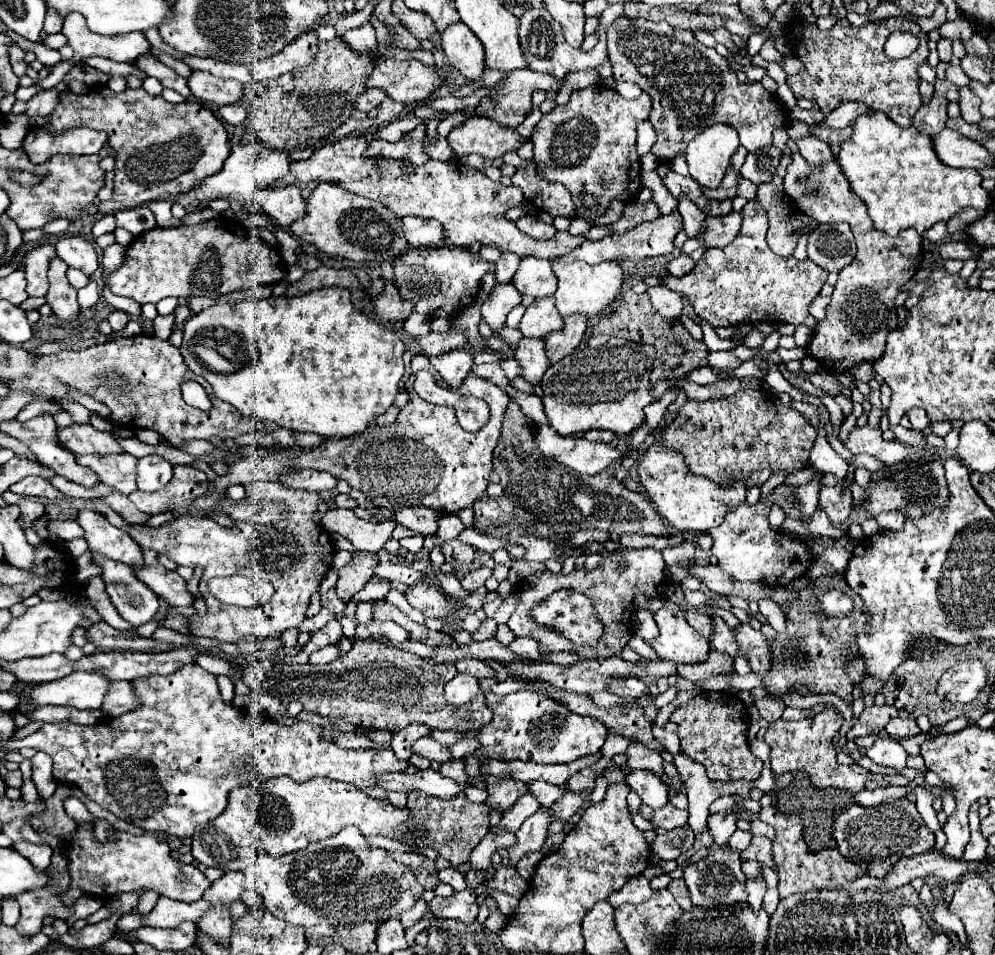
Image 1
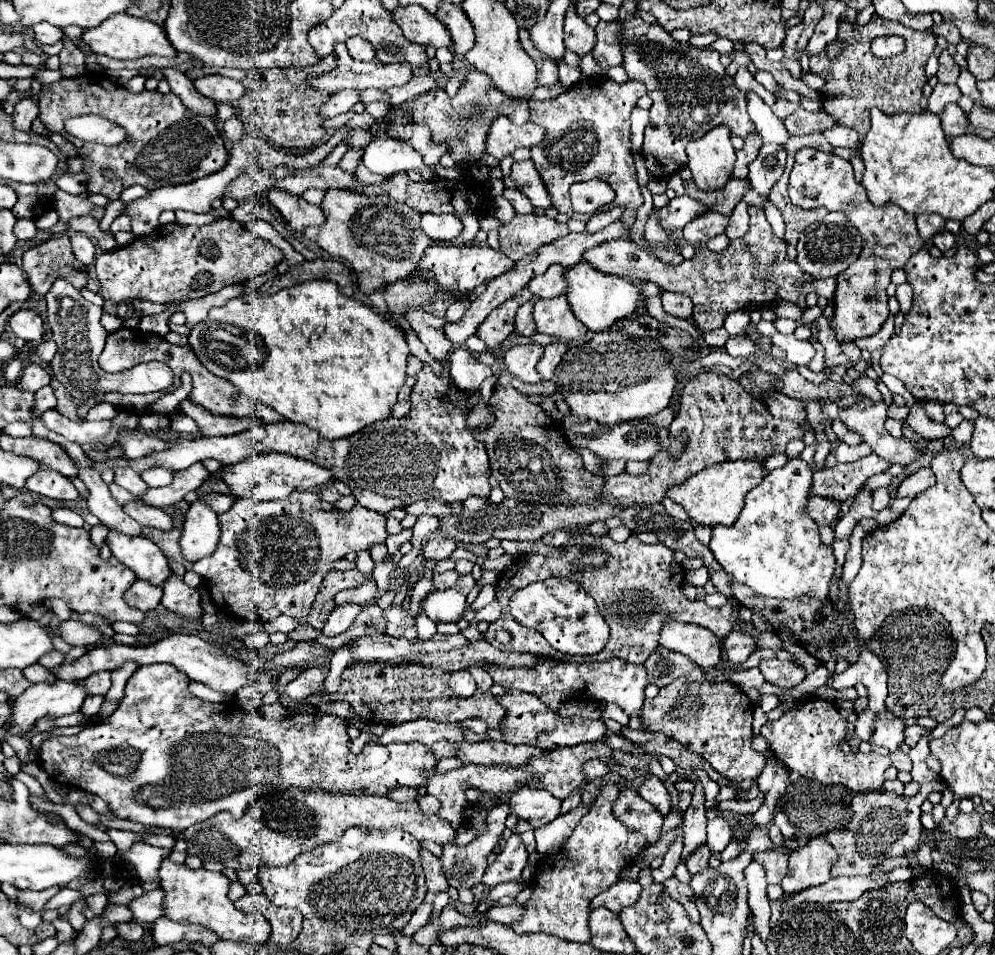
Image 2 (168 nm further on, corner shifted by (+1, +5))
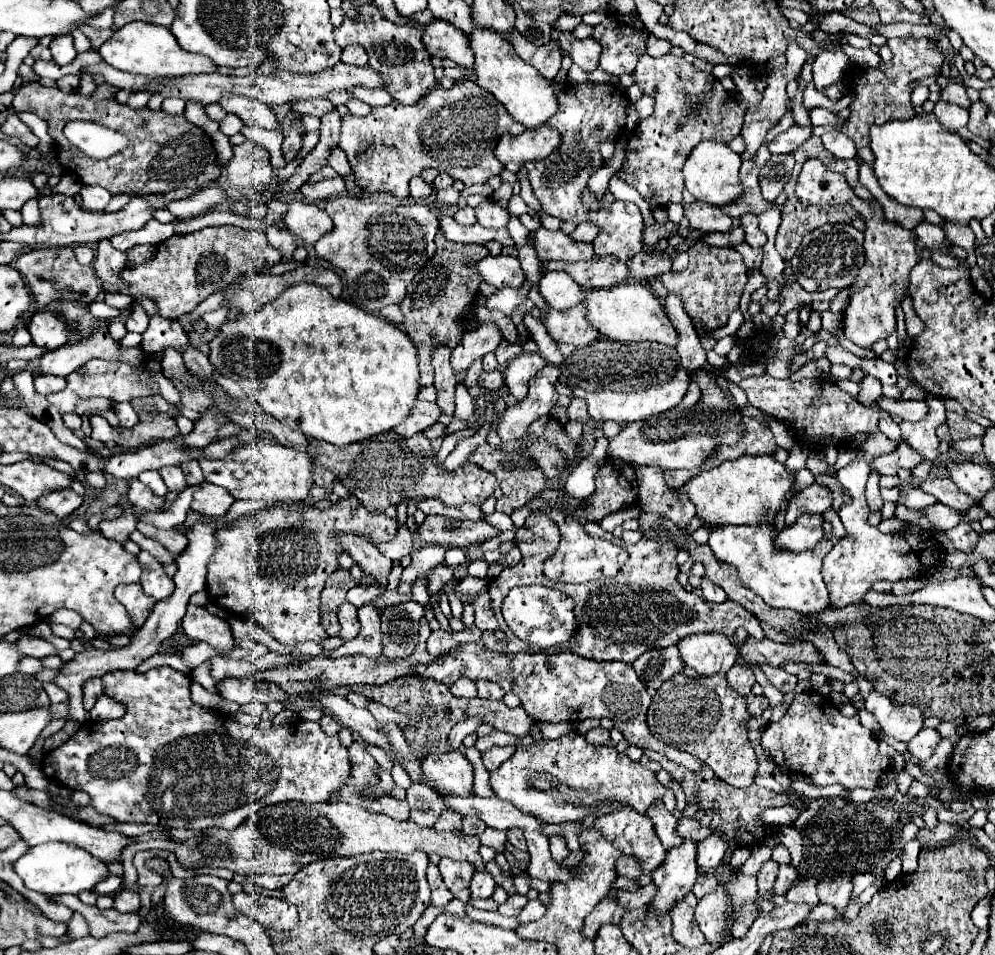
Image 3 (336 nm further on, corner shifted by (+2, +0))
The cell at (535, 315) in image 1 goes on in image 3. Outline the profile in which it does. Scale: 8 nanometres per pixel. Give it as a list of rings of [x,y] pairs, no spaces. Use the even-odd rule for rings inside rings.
[[[578,304],[576,308],[570,308],[566,312],[550,308],[544,326],[556,342],[568,342],[574,344],[576,348],[584,348],[600,336],[598,330],[586,320],[584,304]]]

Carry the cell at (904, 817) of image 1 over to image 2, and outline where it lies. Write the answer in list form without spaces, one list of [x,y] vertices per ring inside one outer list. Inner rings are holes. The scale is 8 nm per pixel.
[[[929,735],[921,737],[915,747],[911,747],[909,757],[911,757],[912,769],[910,774],[912,779],[920,783],[920,790],[915,797],[903,797],[895,795],[889,791],[869,791],[869,793],[855,793],[851,799],[849,811],[851,819],[847,827],[843,829],[833,829],[827,833],[827,841],[835,847],[839,853],[839,859],[835,861],[835,867],[831,869],[833,877],[855,877],[855,875],[869,875],[879,863],[883,863],[885,857],[901,857],[903,851],[911,853],[919,849],[921,835],[923,835],[923,825],[921,825],[921,803],[927,800],[929,791],[943,792],[947,784],[940,775],[930,770],[925,763],[925,757],[929,755]]]

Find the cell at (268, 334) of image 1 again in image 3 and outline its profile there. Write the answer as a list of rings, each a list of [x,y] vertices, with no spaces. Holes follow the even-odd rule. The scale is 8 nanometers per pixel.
[[[296,284],[258,312],[236,316],[234,322],[224,324],[222,332],[210,342],[210,364],[226,376],[236,374],[254,380],[252,396],[264,412],[282,424],[302,430],[308,438],[336,446],[362,442],[394,430],[414,408],[420,390],[418,354],[410,336],[382,316],[332,298],[330,292],[314,288],[314,284]]]

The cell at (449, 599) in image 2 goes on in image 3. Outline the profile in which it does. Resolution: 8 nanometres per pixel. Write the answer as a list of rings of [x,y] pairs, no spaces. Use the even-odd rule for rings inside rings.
[[[440,564],[440,568],[434,568],[425,574],[424,578],[428,582],[428,590],[430,594],[438,594],[440,590],[444,590],[452,578],[452,568],[446,564]]]

